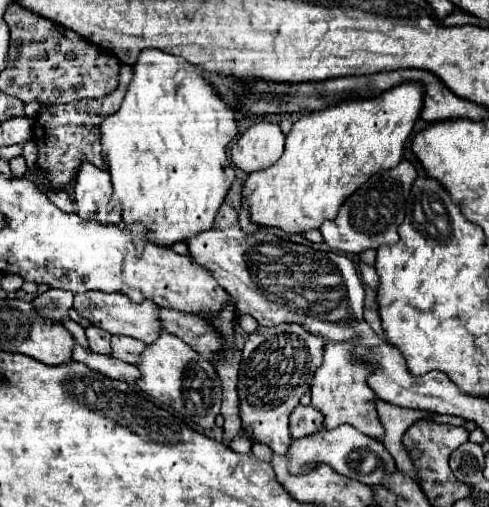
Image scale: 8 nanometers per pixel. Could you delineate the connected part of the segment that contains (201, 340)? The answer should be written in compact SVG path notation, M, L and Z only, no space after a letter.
M160 308L160 320L162 320L164 330L182 338L206 360L214 358L216 352L222 348L222 340L218 338L216 330L204 318L196 314L192 316L192 314L184 314L182 310Z

